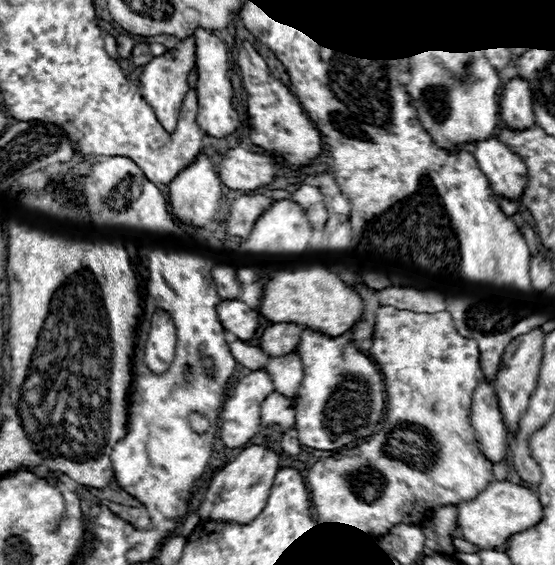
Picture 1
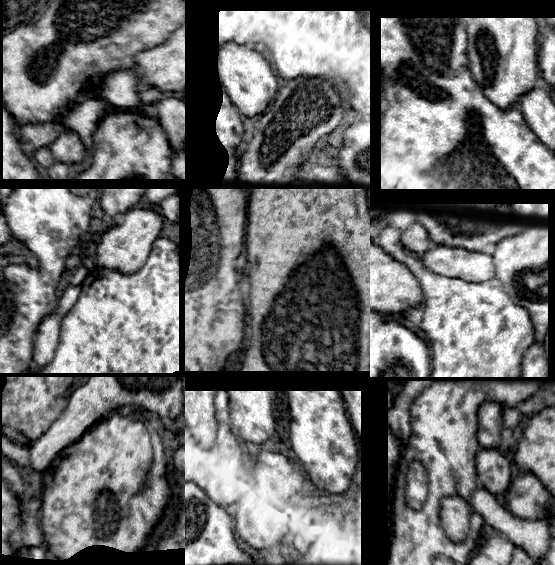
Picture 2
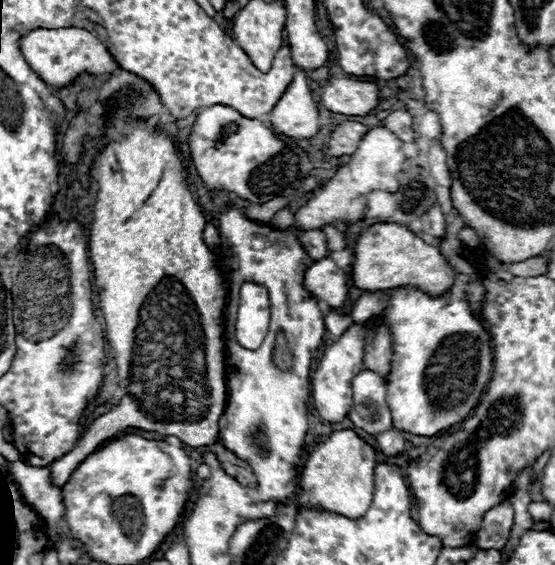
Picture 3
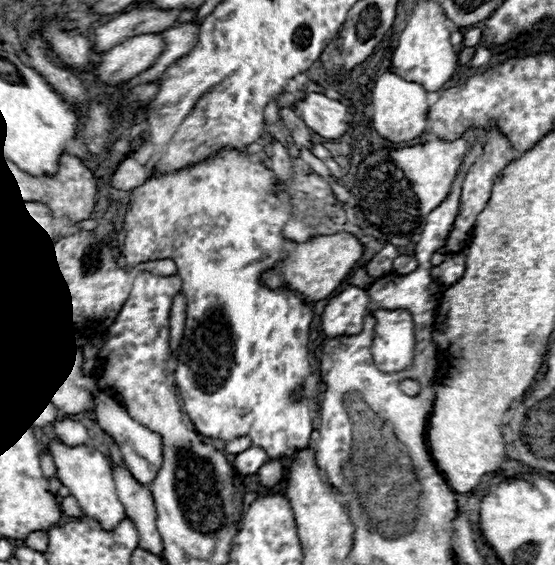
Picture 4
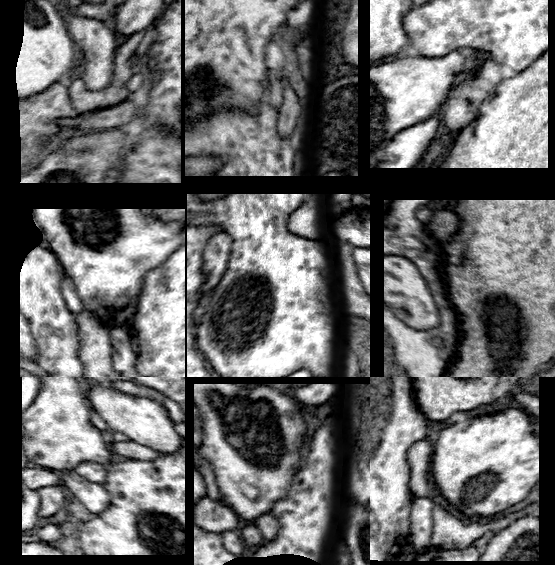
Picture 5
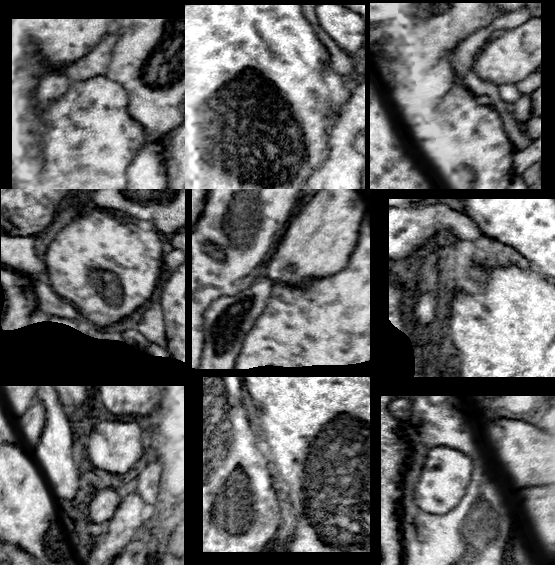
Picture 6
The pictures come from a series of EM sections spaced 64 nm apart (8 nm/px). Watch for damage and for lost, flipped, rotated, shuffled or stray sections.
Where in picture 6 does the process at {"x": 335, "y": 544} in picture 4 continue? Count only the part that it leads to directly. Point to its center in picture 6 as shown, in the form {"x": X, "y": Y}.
{"x": 318, "y": 241}

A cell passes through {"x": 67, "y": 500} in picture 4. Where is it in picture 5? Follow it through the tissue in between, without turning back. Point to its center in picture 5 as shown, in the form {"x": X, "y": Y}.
{"x": 133, "y": 450}

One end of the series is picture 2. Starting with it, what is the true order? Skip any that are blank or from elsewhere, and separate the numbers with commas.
2, 1, 3, 6, 5, 4

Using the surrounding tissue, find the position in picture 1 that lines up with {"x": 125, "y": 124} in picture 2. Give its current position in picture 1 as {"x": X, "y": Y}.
{"x": 445, "y": 564}

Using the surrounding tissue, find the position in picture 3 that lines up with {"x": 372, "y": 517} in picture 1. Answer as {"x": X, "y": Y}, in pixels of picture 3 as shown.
{"x": 471, "y": 514}

